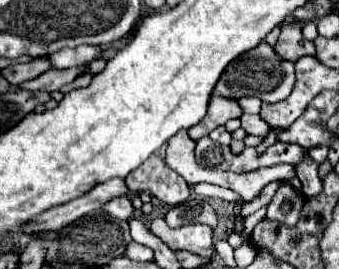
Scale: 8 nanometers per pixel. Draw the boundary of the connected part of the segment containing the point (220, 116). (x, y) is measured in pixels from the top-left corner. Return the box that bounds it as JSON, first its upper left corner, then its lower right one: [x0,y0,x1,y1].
[188,95,242,141]

